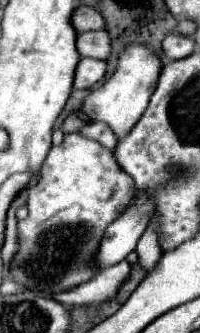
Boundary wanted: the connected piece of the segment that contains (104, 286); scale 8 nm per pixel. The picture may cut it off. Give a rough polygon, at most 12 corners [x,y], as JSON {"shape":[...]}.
{"shape":[[130,262],[104,268],[88,284],[60,292],[66,306],[110,300],[132,270]]}

